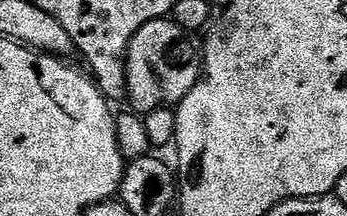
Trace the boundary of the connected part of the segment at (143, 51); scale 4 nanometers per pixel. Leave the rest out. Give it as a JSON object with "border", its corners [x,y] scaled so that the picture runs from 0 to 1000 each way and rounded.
{"border":[[[496,88],[438,97],[389,144],[354,269],[360,426],[386,509],[424,528],[441,505],[507,495],[562,403],[585,333],[585,208],[568,185]]]}

